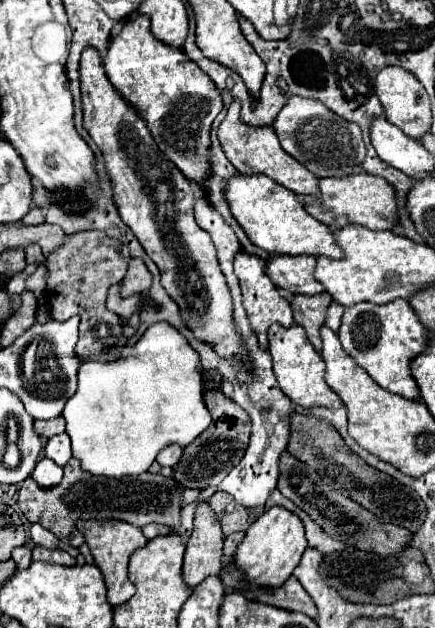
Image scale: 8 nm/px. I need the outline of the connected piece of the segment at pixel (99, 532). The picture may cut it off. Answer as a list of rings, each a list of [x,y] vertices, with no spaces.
[[[78,520],[78,530],[84,534],[86,544],[90,546],[90,552],[94,556],[96,566],[104,574],[104,582],[108,588],[108,602],[112,606],[124,604],[128,598],[136,594],[136,586],[128,578],[128,558],[136,548],[146,546],[146,536],[140,528],[130,526],[122,520]]]

